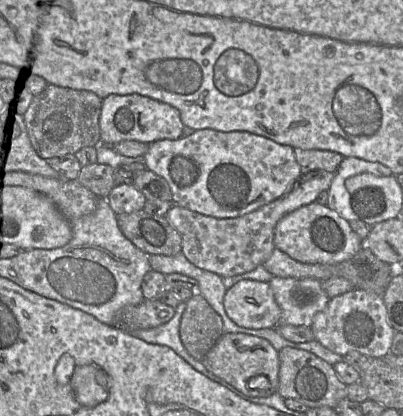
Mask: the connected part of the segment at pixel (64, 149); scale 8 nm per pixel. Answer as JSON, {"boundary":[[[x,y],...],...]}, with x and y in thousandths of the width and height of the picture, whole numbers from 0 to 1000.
{"boundary":[[[122,202],[89,228],[89,245],[72,272],[94,373],[114,385],[186,370],[199,358],[251,344],[248,274],[253,236],[221,216],[191,216]]]}

